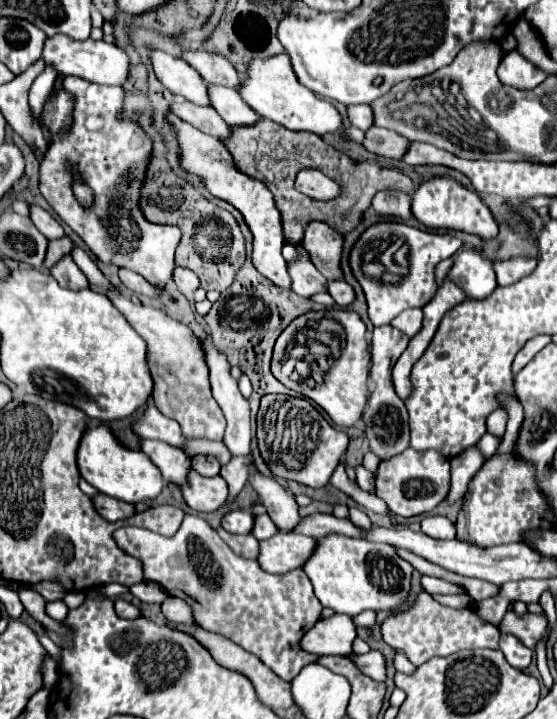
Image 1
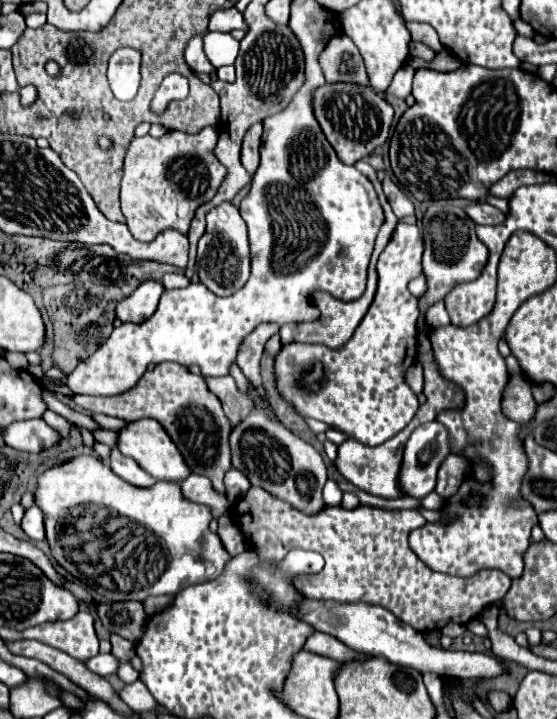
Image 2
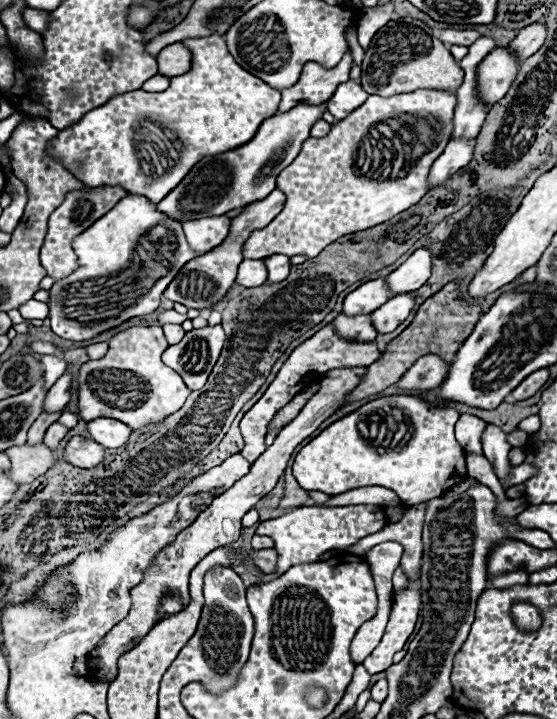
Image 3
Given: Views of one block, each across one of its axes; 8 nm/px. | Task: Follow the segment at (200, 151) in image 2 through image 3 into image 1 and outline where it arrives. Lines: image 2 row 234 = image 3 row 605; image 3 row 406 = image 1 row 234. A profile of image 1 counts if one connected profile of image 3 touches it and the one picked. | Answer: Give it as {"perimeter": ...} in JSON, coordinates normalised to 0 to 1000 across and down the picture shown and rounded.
{"perimeter":[[[557,309],[546,320],[546,331],[539,337],[557,353],[560,367],[585,389],[614,387],[610,378],[610,353],[614,353],[614,328],[589,317],[582,309]]]}

